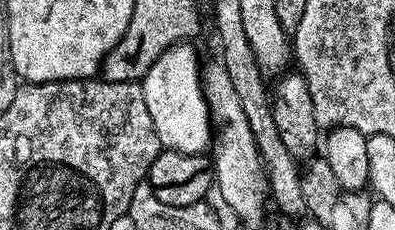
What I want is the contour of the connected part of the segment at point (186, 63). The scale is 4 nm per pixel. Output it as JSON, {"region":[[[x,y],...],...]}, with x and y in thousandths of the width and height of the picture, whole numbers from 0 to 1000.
{"region":[[[478,196],[425,204],[365,326],[357,370],[405,639],[471,670],[524,670],[539,635],[529,430],[509,335],[509,278],[494,261],[494,217]]]}

